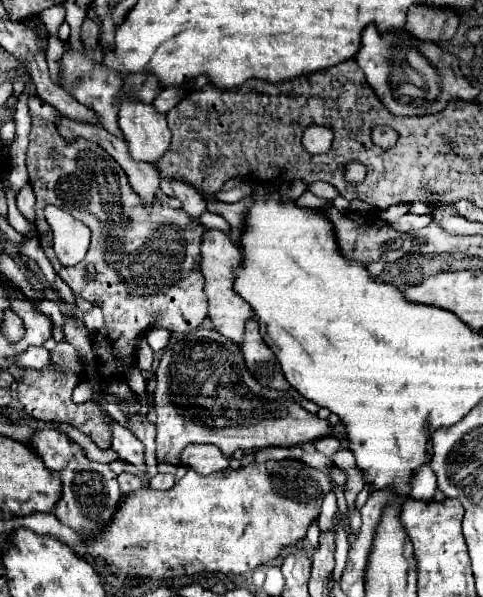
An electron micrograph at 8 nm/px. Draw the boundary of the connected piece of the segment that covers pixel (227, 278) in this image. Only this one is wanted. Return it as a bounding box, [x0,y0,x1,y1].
[201,230,255,342]

